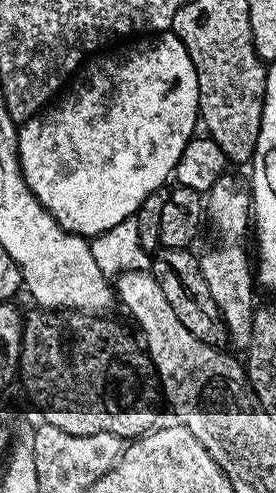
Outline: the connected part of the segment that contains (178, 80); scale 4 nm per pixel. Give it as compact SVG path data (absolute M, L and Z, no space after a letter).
M170 30L153 35L149 40L152 41L142 45L141 48L120 48L117 52L105 51L103 54L93 55L75 73L74 79L67 85L66 91L55 103L45 107L19 125L16 149L20 152L20 169L25 182L28 183L28 189L36 195L40 205L64 229L76 236L93 238L102 235L104 231L108 231L114 226L118 226L123 220L135 217L138 213L136 211L143 206L144 199L154 195L175 173L178 158L182 158L182 150L186 150L189 140L193 139L195 133L192 131L198 128L198 109L200 107L198 102L198 74L194 70L194 62L190 62L190 54L186 50L186 46L182 46L182 42Z

